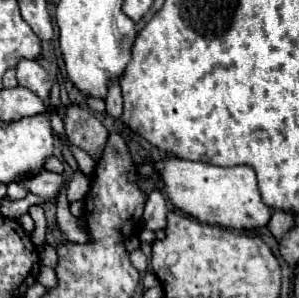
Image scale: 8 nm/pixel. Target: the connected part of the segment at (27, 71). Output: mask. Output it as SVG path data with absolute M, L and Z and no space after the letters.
M19 59L17 63L17 81L19 85L35 91L41 99L47 99L51 93L51 77L45 67L35 59Z

